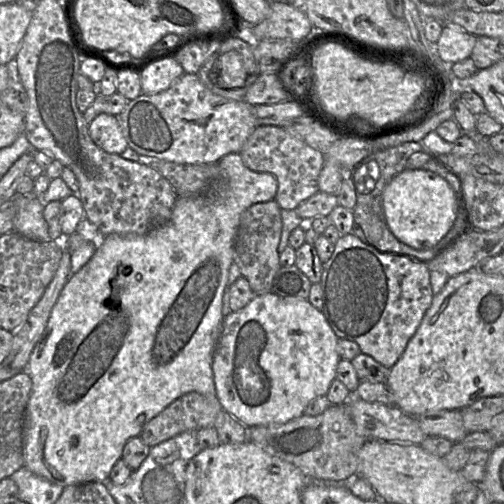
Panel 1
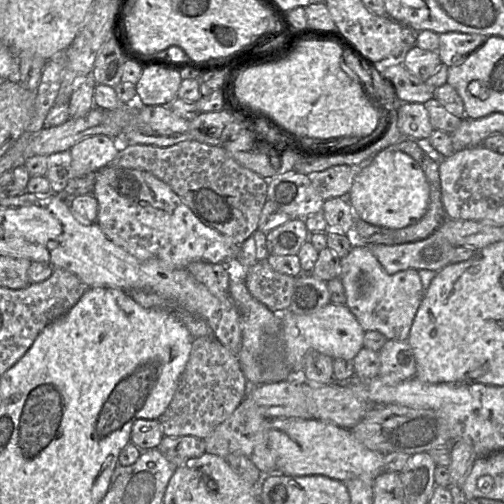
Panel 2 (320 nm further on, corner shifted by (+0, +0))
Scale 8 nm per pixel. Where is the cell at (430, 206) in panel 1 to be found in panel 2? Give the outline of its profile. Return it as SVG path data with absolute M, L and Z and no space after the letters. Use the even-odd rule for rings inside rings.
M382 150L354 179L349 191L351 206L365 222L402 229L420 221L429 204L429 184L420 165L401 151Z

